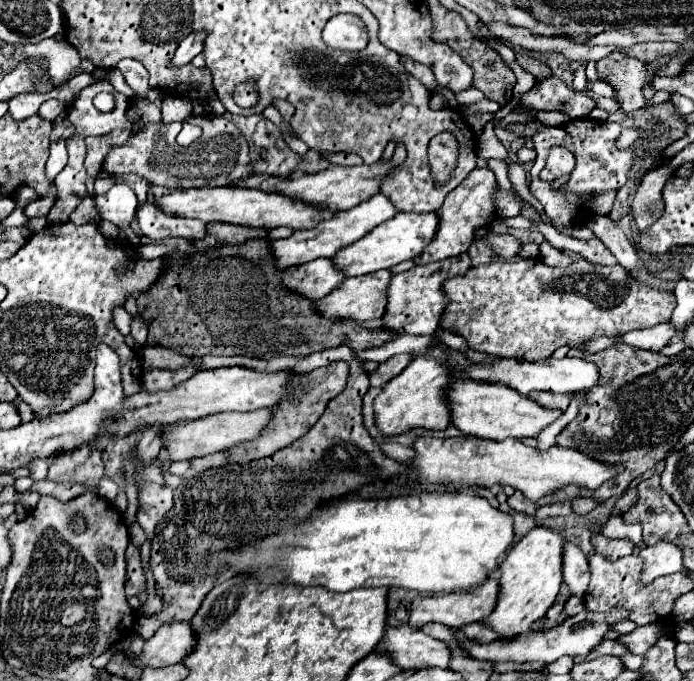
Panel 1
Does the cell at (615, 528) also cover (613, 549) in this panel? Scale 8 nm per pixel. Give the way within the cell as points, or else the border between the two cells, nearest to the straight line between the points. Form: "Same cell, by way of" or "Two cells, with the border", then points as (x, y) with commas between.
Two cells, with the border (600, 532), (602, 535), (604, 535), (604, 537), (609, 537), (610, 539), (629, 539), (630, 541), (632, 541), (632, 543), (634, 543), (635, 547)

